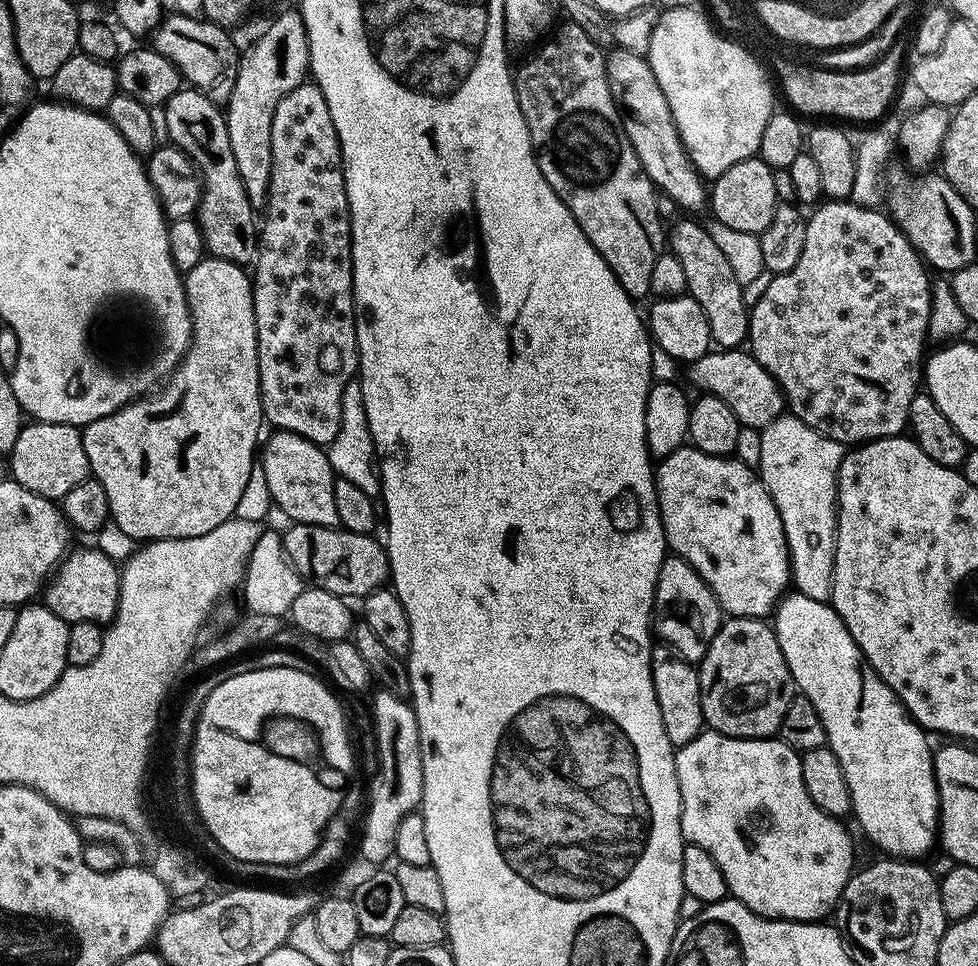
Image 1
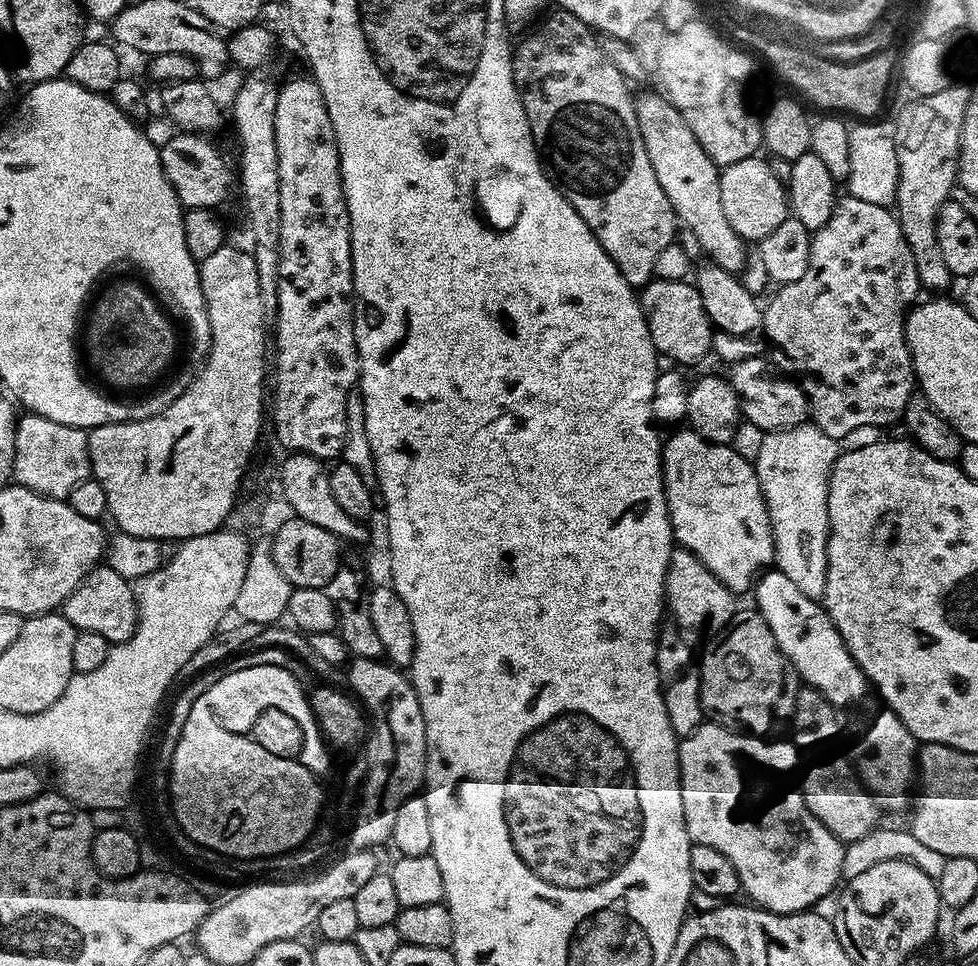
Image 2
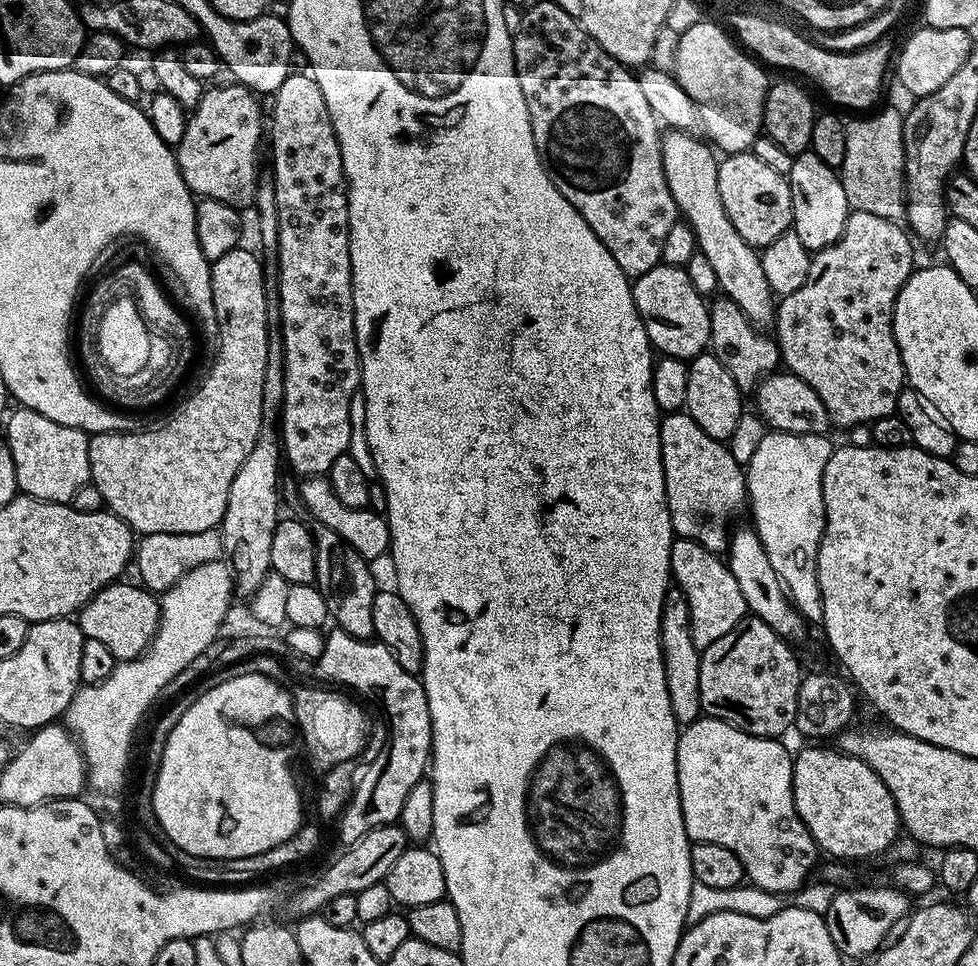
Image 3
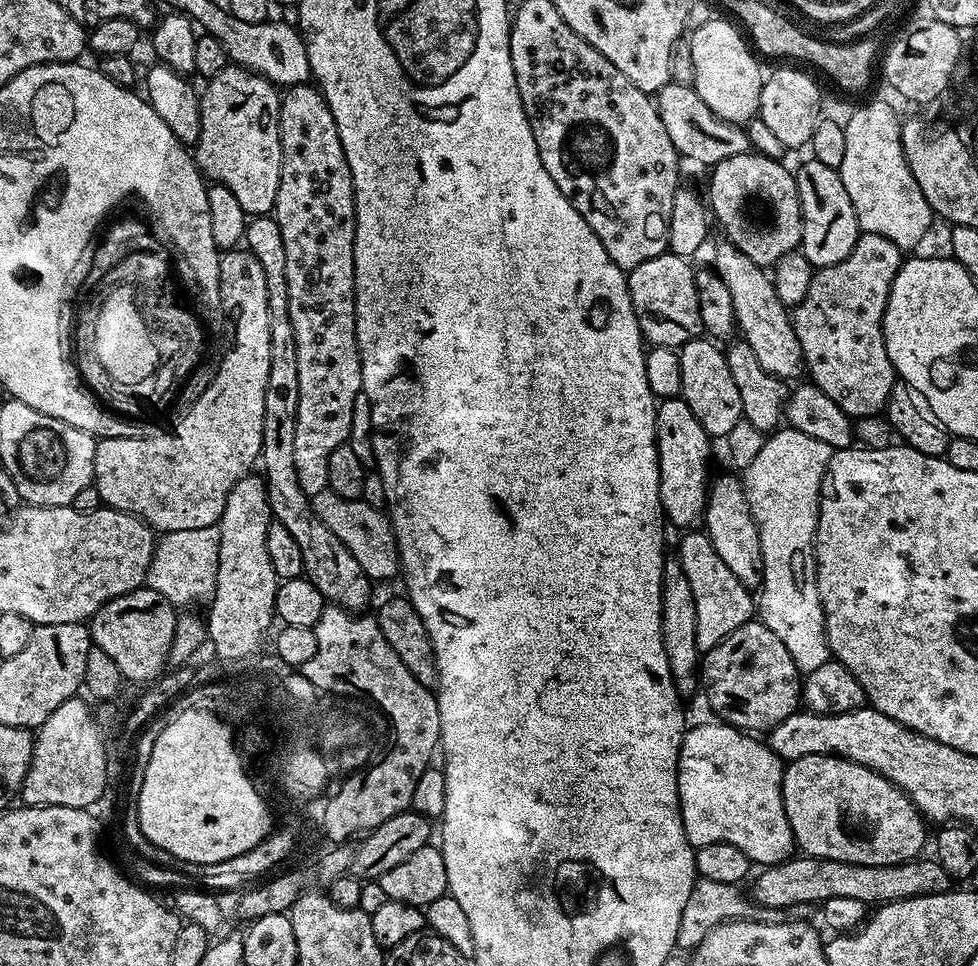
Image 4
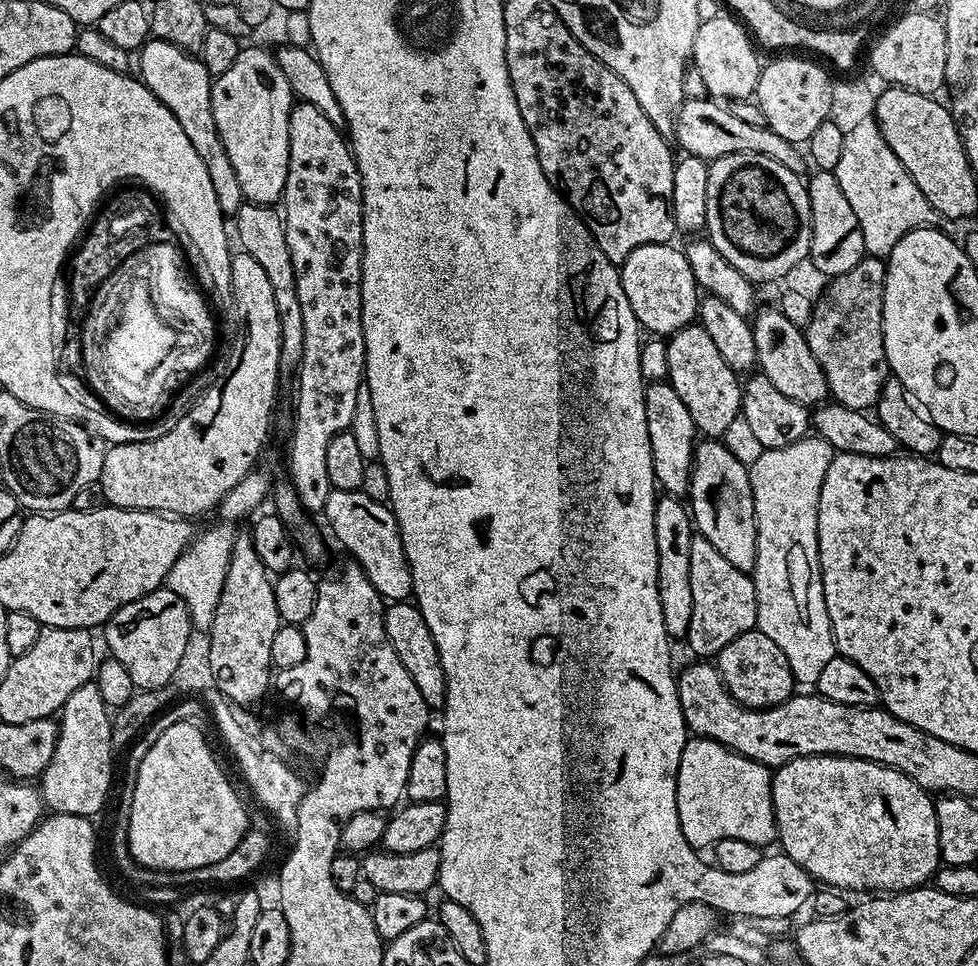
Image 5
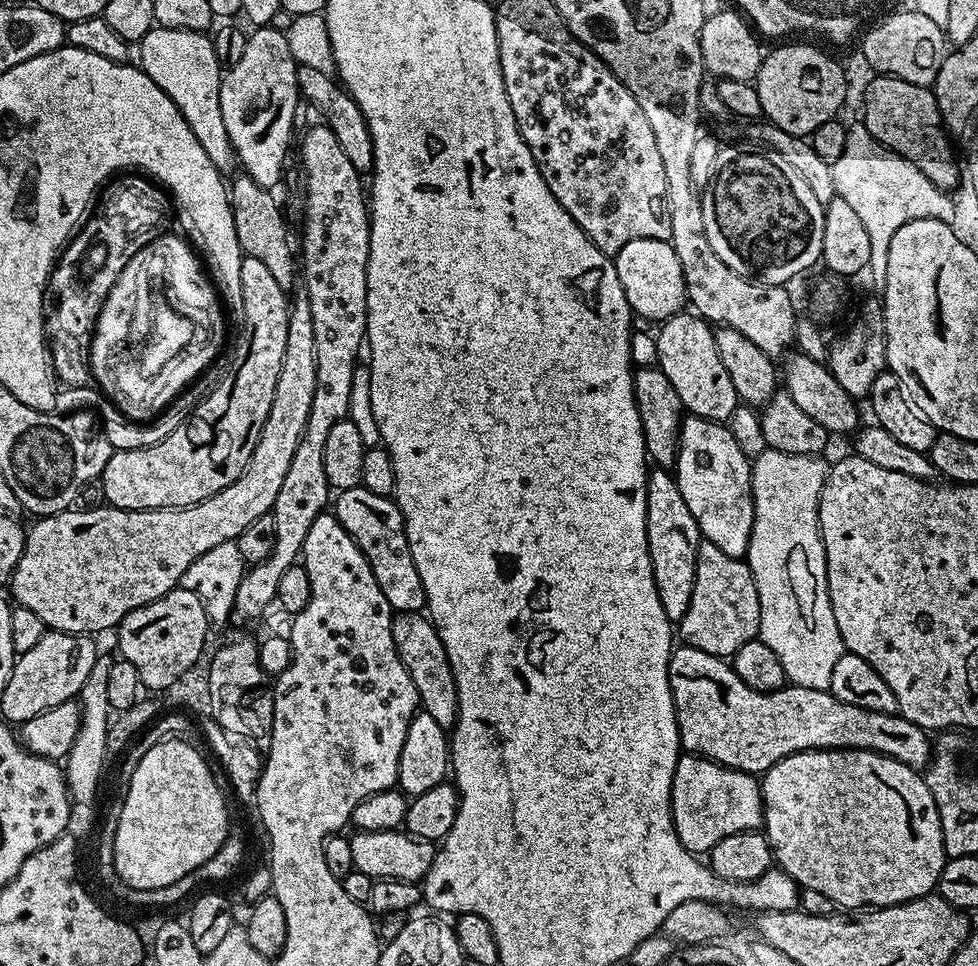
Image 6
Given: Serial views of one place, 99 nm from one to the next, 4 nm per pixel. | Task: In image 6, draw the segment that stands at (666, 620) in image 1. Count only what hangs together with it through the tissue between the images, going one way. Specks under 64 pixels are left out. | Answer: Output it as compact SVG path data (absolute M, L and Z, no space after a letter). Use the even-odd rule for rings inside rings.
M701 539L694 570L694 594L690 606L678 622L678 636L689 648L721 658L735 656L746 642L760 635L760 603L758 586L744 560L730 558L709 540Z

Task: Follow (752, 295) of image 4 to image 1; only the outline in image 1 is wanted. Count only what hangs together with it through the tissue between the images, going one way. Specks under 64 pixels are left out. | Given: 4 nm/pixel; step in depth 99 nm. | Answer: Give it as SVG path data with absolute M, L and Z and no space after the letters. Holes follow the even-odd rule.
M616 48L607 53L606 63L612 97L624 111L624 133L630 138L630 146L634 146L634 154L638 154L644 173L663 195L674 198L677 209L700 208L703 204L705 207L710 196L705 177L696 171L684 149L674 114L670 114L670 102L666 102L666 94L662 94L662 86L658 86L658 78L654 78L654 70L650 70L647 59Z

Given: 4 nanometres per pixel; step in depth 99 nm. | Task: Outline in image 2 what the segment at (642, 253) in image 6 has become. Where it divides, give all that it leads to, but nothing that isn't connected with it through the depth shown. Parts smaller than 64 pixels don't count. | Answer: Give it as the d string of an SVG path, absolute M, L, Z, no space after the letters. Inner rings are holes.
M688 280L648 281L639 293L640 308L644 311L646 326L661 357L669 356L673 365L696 364L712 352L712 323L702 306L695 283Z

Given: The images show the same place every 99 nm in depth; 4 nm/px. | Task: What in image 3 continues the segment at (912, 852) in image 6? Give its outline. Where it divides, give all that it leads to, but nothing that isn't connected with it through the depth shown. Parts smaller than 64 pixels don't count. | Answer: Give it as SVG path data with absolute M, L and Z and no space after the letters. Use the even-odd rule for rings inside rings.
M828 746L808 747L812 748L804 748L800 753L798 751L795 753L792 762L792 793L796 813L802 818L806 830L810 830L817 849L821 853L829 852L832 855L829 857L840 862L868 860L879 852L887 853L897 843L902 825L894 798L890 790L886 790L882 778L878 778L878 774L874 774L874 770L866 766L866 762L847 756L845 752L835 747L832 747L833 749L824 748Z

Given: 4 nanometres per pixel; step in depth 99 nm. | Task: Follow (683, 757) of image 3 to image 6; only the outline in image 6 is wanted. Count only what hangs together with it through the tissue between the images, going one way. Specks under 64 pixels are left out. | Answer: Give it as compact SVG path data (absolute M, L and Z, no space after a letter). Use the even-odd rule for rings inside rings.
M681 755L672 779L672 821L690 854L711 853L722 838L735 832L754 832L763 825L760 780L753 773L727 768L705 756Z

